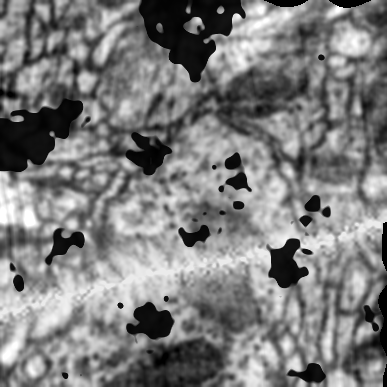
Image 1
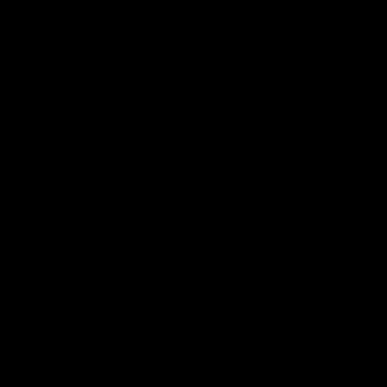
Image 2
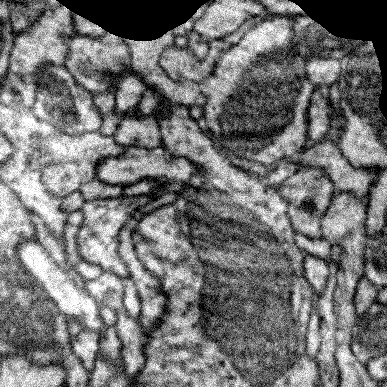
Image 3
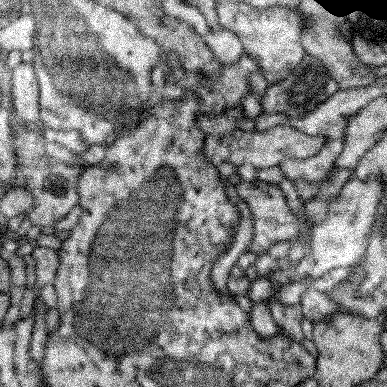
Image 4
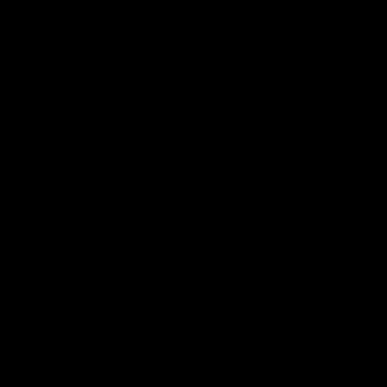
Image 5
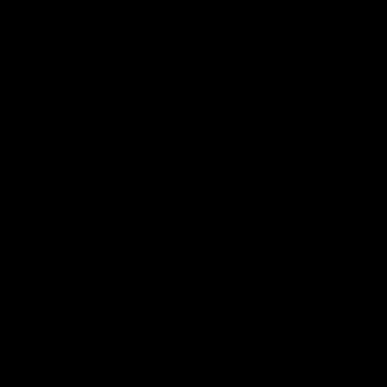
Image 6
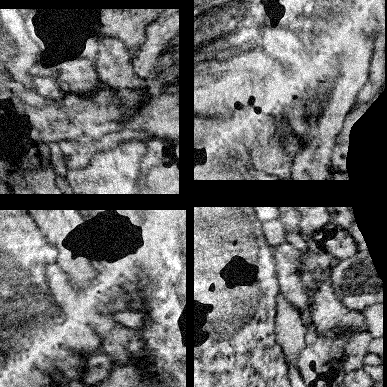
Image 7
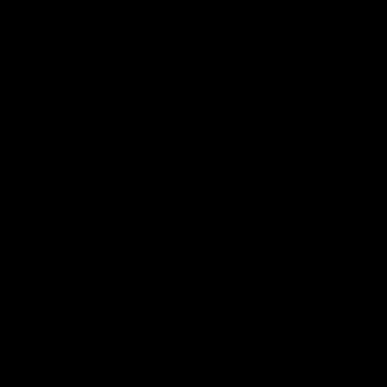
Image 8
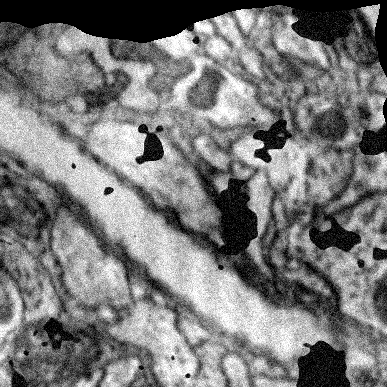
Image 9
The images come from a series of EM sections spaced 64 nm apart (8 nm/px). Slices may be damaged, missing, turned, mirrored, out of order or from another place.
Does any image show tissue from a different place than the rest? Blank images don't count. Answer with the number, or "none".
9

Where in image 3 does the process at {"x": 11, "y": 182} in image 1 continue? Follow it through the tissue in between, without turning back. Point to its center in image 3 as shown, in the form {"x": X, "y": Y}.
{"x": 35, "y": 262}

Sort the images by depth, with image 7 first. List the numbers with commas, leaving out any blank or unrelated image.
7, 3, 4, 1

